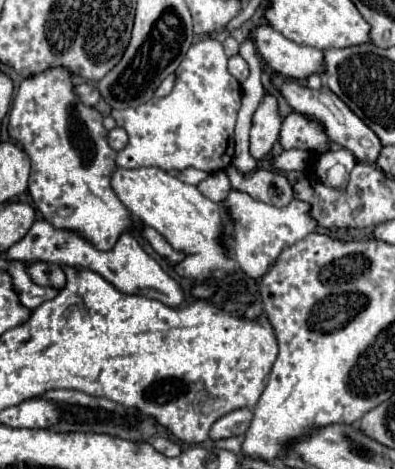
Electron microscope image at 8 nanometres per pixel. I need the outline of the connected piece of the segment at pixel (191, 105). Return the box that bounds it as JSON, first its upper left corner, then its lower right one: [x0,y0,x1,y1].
[112,39,240,173]

